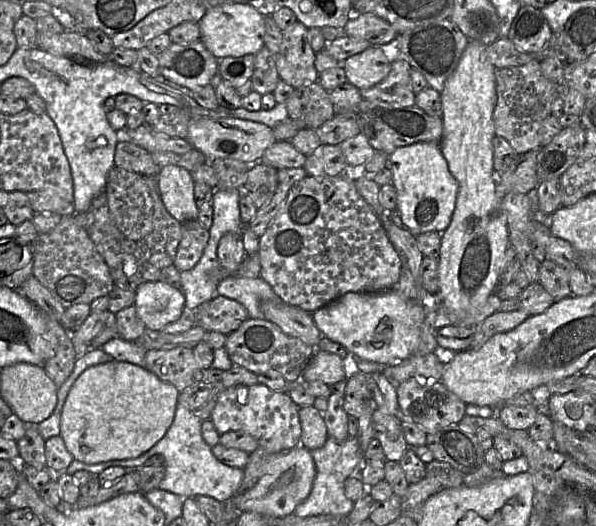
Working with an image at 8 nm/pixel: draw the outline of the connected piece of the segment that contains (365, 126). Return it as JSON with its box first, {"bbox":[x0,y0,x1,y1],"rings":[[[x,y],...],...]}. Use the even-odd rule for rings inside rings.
{"bbox":[337,99,443,155],"rings":[[[363,99],[358,105],[347,109],[337,110],[354,119],[364,134],[369,144],[376,150],[390,155],[400,147],[409,146],[418,142],[429,142],[439,145],[442,140],[443,123],[441,118],[431,117],[417,106],[403,107],[384,101],[367,101]]]}

